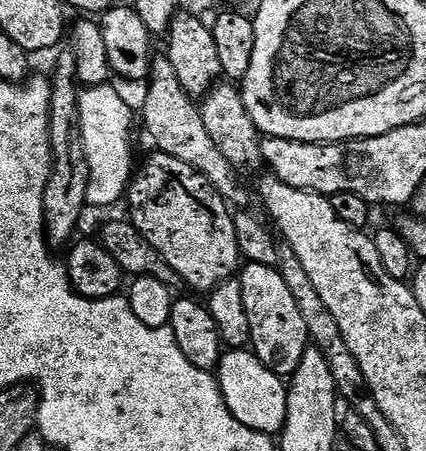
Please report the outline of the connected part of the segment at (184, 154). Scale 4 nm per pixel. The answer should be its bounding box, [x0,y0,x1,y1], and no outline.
[139,53,249,209]

